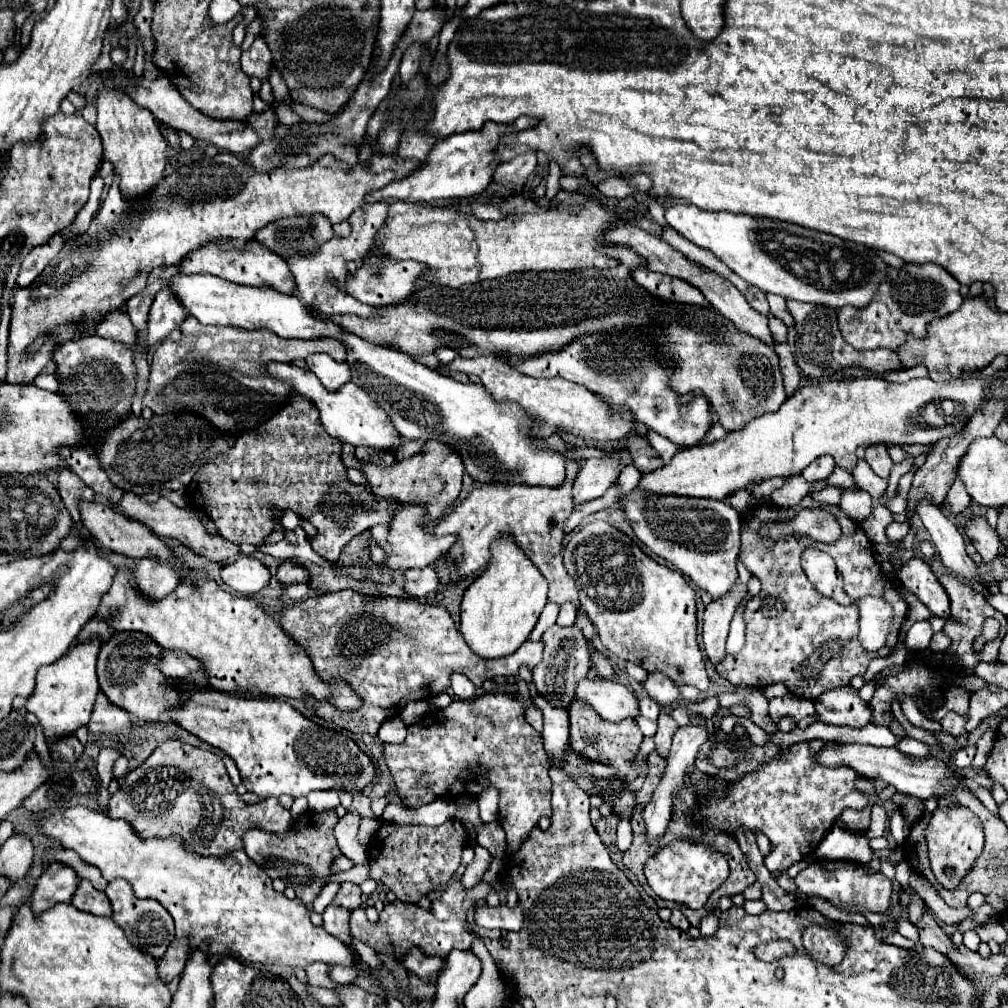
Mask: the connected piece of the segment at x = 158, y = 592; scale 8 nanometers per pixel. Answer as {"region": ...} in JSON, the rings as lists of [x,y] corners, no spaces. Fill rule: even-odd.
{"region":[[[138,559],[134,571],[134,585],[150,597],[166,597],[180,583],[180,573],[174,563],[160,559]]]}

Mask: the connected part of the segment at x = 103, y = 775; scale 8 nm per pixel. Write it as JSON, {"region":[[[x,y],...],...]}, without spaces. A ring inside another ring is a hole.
{"region":[[[102,749],[98,755],[98,779],[100,779],[100,791],[98,791],[98,803],[100,807],[108,805],[110,793],[108,793],[108,785],[112,781],[112,769],[114,769],[114,761],[120,757],[122,753],[116,749]]]}

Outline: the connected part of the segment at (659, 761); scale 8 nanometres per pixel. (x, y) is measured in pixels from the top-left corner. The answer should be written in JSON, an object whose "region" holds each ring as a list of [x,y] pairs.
{"region":[[[650,753],[650,755],[648,755],[648,775],[646,775],[646,779],[644,779],[642,789],[638,791],[638,793],[642,795],[642,805],[644,805],[644,803],[648,801],[648,797],[652,795],[658,779],[662,777],[664,767],[666,767],[666,765],[664,765],[664,759],[662,759],[658,753]]]}

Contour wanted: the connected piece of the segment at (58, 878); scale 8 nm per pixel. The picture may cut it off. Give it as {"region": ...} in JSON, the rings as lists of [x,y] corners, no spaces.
{"region":[[[52,863],[42,877],[36,881],[34,895],[30,899],[32,911],[42,913],[48,907],[56,903],[70,903],[76,887],[78,887],[78,875],[72,867],[64,863]]]}

